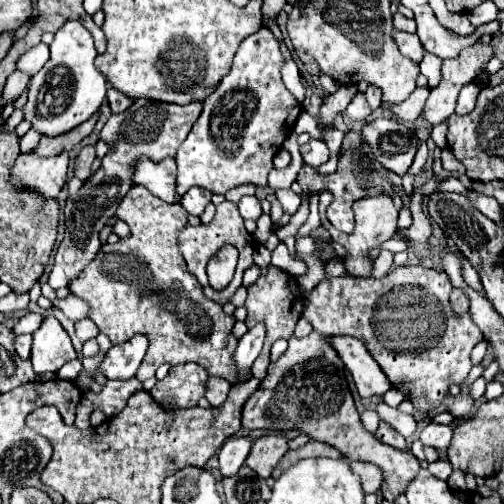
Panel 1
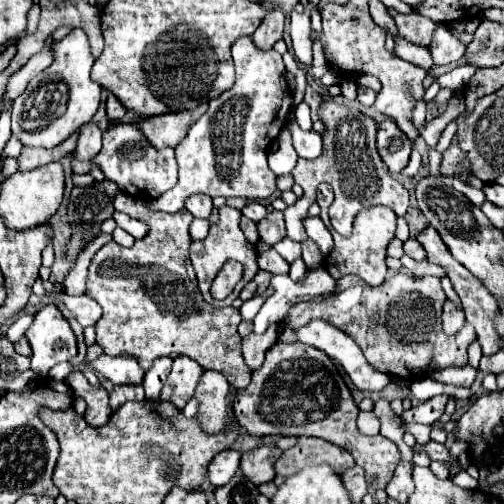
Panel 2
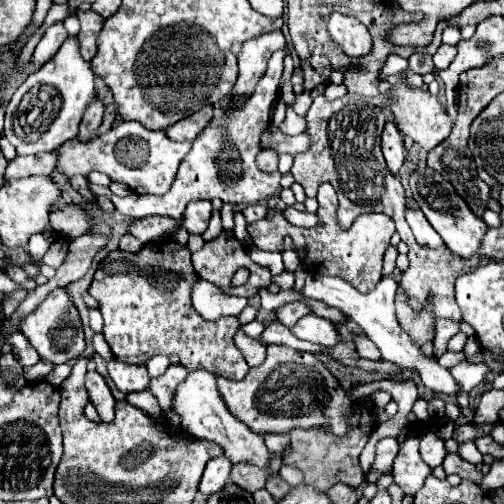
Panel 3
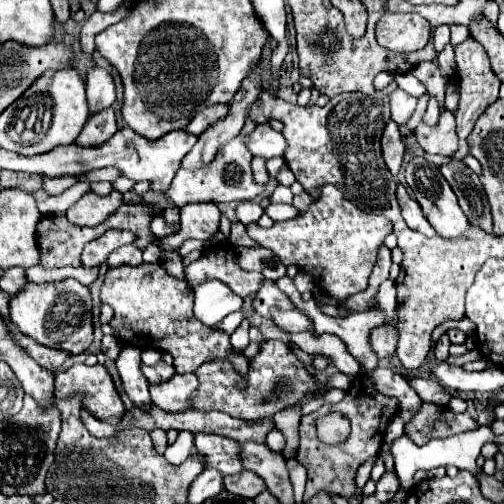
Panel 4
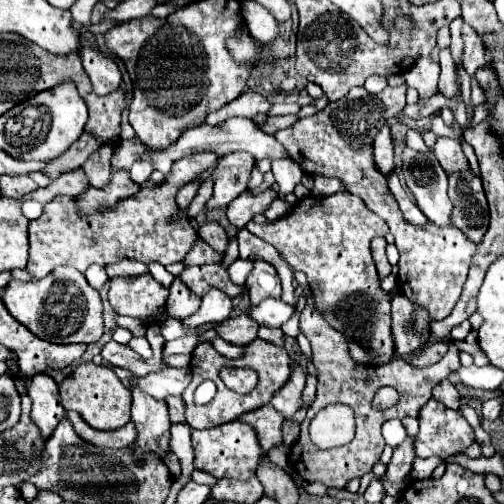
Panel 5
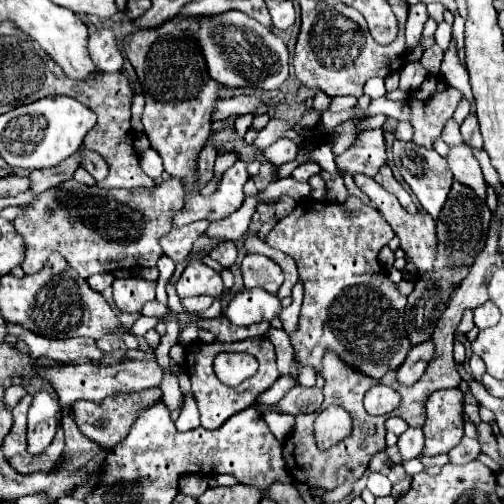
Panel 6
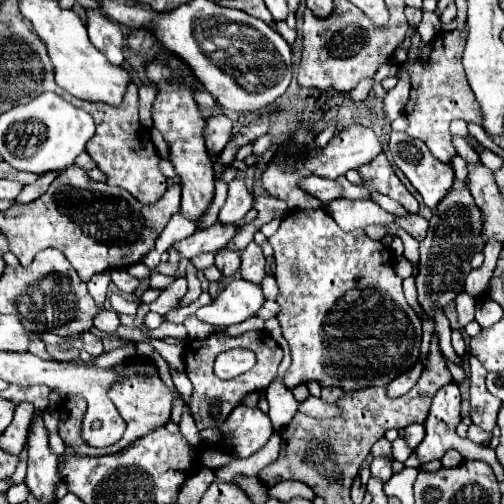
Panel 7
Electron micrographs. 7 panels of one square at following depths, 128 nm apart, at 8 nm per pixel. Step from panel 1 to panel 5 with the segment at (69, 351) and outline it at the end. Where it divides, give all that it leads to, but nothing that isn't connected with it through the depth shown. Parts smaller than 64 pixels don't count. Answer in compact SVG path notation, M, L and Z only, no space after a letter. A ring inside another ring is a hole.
M60 266L52 270L42 280L18 282L10 280L4 288L4 304L12 316L24 324L32 334L40 336L42 340L56 342L56 344L92 344L98 342L104 334L104 320L102 320L102 300L98 290L94 290L84 274L76 268Z

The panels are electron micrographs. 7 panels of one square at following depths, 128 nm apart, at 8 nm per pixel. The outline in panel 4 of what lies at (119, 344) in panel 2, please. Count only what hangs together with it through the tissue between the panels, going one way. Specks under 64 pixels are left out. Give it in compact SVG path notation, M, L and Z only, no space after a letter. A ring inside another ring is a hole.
M140 264L140 266L120 266L120 268L110 268L102 286L102 302L110 304L114 308L114 320L112 320L112 328L116 330L116 334L126 340L126 332L132 330L134 334L142 334L146 338L146 342L150 342L154 348L162 350L162 352L170 352L174 356L174 368L176 372L184 374L184 372L196 372L196 368L202 362L214 360L214 358L224 358L230 360L234 364L234 368L240 372L240 376L246 376L248 372L248 360L244 356L234 356L230 354L230 336L226 332L220 330L210 330L208 326L200 324L194 314L192 314L192 288L188 282L180 282L176 278L172 278L164 264Z

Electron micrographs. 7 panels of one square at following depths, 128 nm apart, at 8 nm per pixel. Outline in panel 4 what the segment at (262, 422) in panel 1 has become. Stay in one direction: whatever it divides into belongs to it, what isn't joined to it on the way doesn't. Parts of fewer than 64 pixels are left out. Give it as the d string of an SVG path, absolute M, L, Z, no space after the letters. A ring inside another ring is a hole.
M280 340L260 342L260 352L250 360L250 384L248 384L248 390L244 390L244 392L236 388L240 378L238 378L236 370L232 368L232 364L228 364L226 360L210 360L208 364L202 364L196 370L196 376L200 380L200 386L196 388L196 396L192 396L192 408L196 408L196 410L220 410L220 412L228 412L232 418L242 418L242 420L260 420L266 416L274 416L278 410L290 408L294 404L304 404L306 394L316 390L316 382L314 382L312 374L308 372L308 368Z

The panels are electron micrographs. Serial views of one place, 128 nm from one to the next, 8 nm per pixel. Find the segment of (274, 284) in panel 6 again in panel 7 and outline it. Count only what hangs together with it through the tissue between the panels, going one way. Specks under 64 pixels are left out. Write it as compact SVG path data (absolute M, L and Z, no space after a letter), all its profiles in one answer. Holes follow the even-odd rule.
M250 242L242 252L240 252L240 274L244 280L250 280L254 284L260 284L264 274L266 274L266 260L262 254L262 248L256 242Z

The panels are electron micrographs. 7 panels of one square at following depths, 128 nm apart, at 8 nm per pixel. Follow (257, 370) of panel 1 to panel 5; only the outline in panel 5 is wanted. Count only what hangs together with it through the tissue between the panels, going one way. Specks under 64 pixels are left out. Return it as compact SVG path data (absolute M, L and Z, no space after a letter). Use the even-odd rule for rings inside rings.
M240 314L240 316L226 318L224 322L216 324L214 330L226 342L230 342L234 346L246 346L256 338L258 324L252 318L248 318L246 314Z

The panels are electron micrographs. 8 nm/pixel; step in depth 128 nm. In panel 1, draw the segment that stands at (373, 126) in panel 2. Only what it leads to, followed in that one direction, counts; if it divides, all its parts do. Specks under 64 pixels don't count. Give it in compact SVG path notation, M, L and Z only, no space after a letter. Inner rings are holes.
M350 128L346 134L344 134L344 140L342 140L342 146L340 146L340 158L338 158L338 168L334 174L320 174L318 168L312 168L308 164L304 164L296 176L296 182L302 186L306 198L310 200L312 194L316 194L318 190L330 190L332 192L332 202L330 202L330 208L326 210L326 218L330 220L330 224L334 228L338 228L340 232L348 234L348 232L354 232L354 214L352 214L352 204L360 198L368 198L372 194L386 194L394 200L396 208L402 210L402 196L392 188L392 184L388 182L386 178L386 172L384 170L378 170L374 166L374 162L368 160L368 152L366 152L366 142L362 140L362 132L358 128Z

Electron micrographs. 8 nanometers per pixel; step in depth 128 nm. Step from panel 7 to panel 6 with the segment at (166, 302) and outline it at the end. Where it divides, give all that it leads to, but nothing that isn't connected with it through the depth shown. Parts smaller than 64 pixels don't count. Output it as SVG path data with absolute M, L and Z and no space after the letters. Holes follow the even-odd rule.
M192 262L190 266L186 266L180 280L176 282L176 294L180 300L190 296L200 296L200 294L208 294L216 298L220 296L222 290L224 290L224 284L220 274L204 266L202 262ZM150 300L150 302L144 304L144 308L142 308L142 314L144 314L144 316L152 316L152 318L162 318L162 316L168 314L168 312L170 312L168 306L164 306L164 304L156 302L156 300Z

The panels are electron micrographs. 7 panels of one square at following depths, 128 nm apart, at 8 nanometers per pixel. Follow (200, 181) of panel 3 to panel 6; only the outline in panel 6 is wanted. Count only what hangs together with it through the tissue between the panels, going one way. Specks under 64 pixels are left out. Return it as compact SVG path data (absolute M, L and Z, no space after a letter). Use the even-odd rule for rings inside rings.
M240 158L240 160L236 160L236 164L232 168L228 168L224 172L222 184L214 196L210 196L210 198L196 196L194 200L188 200L184 204L184 208L176 214L174 228L182 228L196 220L212 222L212 220L222 220L224 216L230 216L244 202L242 188L246 184L246 180L248 180L246 162Z

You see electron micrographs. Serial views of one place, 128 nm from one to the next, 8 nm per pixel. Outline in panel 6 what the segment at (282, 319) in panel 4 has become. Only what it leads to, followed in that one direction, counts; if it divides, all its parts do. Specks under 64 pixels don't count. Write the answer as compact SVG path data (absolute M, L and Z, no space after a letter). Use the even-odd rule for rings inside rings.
M244 288L234 294L234 298L226 304L224 316L236 326L250 326L260 320L274 320L282 310L280 300L274 294L268 294L260 288Z

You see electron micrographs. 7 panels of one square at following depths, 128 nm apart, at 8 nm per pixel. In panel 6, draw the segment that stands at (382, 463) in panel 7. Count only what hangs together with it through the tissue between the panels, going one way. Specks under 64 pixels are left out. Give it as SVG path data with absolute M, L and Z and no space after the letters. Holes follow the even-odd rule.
M370 472L370 474L368 474L368 484L366 484L366 488L368 488L374 496L388 496L388 494L390 494L390 488L392 488L392 482L390 482L384 474Z

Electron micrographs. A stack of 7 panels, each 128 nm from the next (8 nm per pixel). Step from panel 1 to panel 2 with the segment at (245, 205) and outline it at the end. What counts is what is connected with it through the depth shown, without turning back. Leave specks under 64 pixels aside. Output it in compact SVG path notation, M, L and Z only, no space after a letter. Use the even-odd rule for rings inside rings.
M250 202L242 208L242 214L248 216L252 222L260 222L268 212L266 212L266 206L260 204L260 202Z

